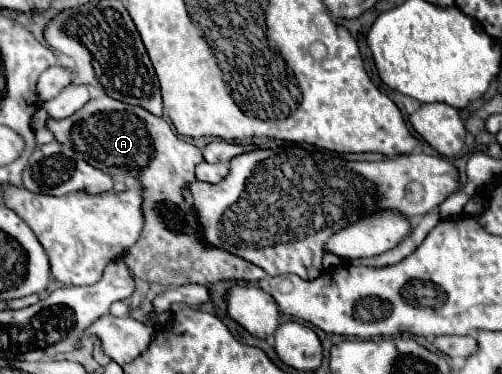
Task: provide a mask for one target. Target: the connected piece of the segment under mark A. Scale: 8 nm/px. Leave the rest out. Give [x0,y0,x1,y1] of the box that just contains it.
[47,94,267,288]

